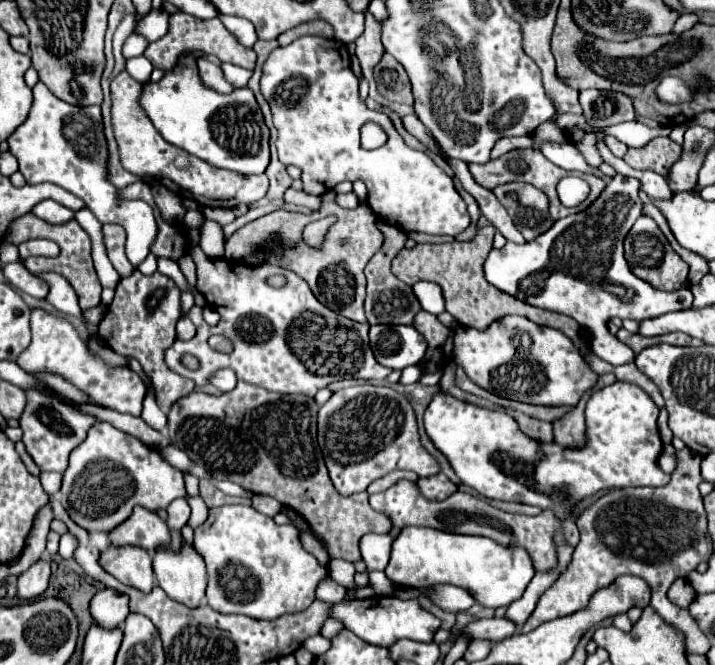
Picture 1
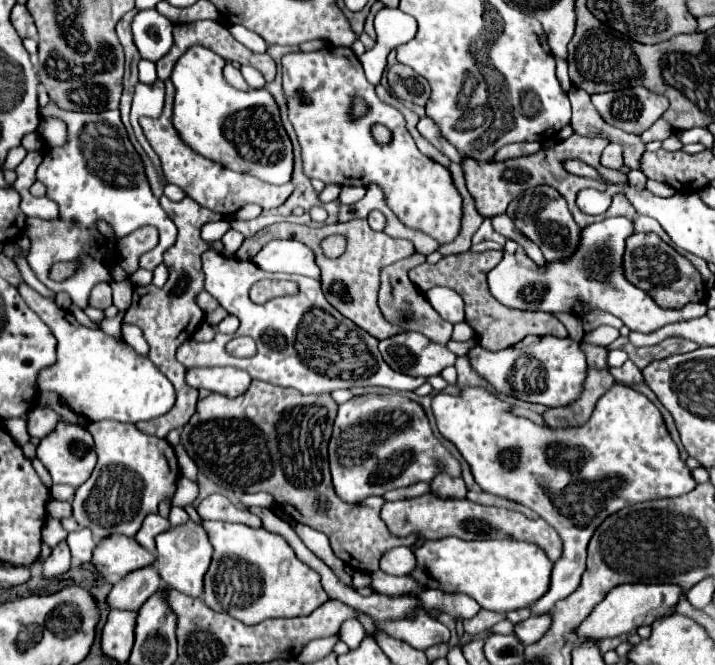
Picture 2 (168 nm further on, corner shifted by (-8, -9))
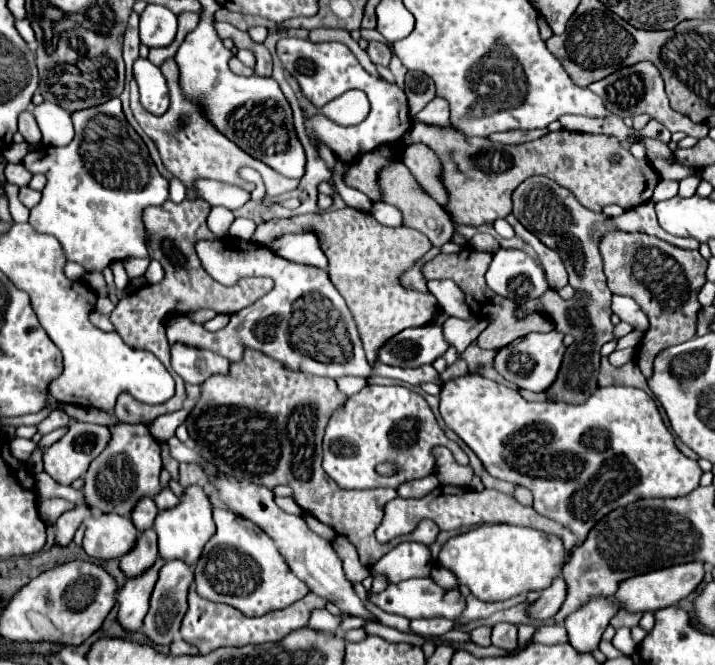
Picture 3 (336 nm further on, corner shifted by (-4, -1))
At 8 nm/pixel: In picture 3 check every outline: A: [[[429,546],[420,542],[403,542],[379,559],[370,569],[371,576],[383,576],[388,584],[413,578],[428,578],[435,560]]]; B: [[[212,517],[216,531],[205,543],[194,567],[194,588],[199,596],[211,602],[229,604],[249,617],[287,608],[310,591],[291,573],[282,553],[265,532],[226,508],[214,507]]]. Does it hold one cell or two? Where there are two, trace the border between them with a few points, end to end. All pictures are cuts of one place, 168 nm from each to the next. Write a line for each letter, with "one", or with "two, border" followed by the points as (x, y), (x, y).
A: one
B: one

